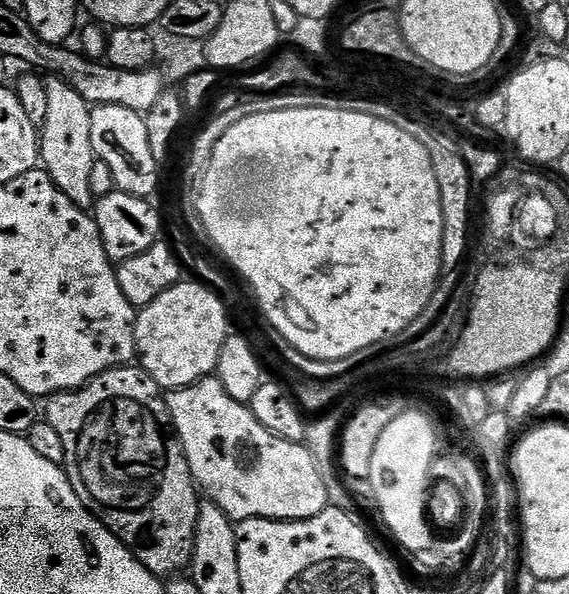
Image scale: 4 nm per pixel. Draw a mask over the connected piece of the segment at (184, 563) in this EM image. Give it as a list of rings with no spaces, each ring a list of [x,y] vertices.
[[[127,365],[114,367],[110,371],[100,373],[95,379],[88,381],[76,391],[59,391],[58,394],[49,396],[45,403],[45,422],[50,423],[52,429],[56,429],[56,433],[60,433],[60,441],[64,441],[64,457],[66,458],[64,470],[67,477],[70,478],[72,489],[76,489],[76,497],[80,497],[82,504],[137,557],[140,565],[148,568],[153,575],[174,577],[185,572],[190,566],[190,559],[194,556],[200,491],[194,482],[193,473],[190,472],[190,466],[185,453],[182,451],[182,445],[178,442],[174,424],[170,422],[170,410],[166,407],[163,388],[159,387],[158,382],[146,371],[143,371],[141,366]]]

